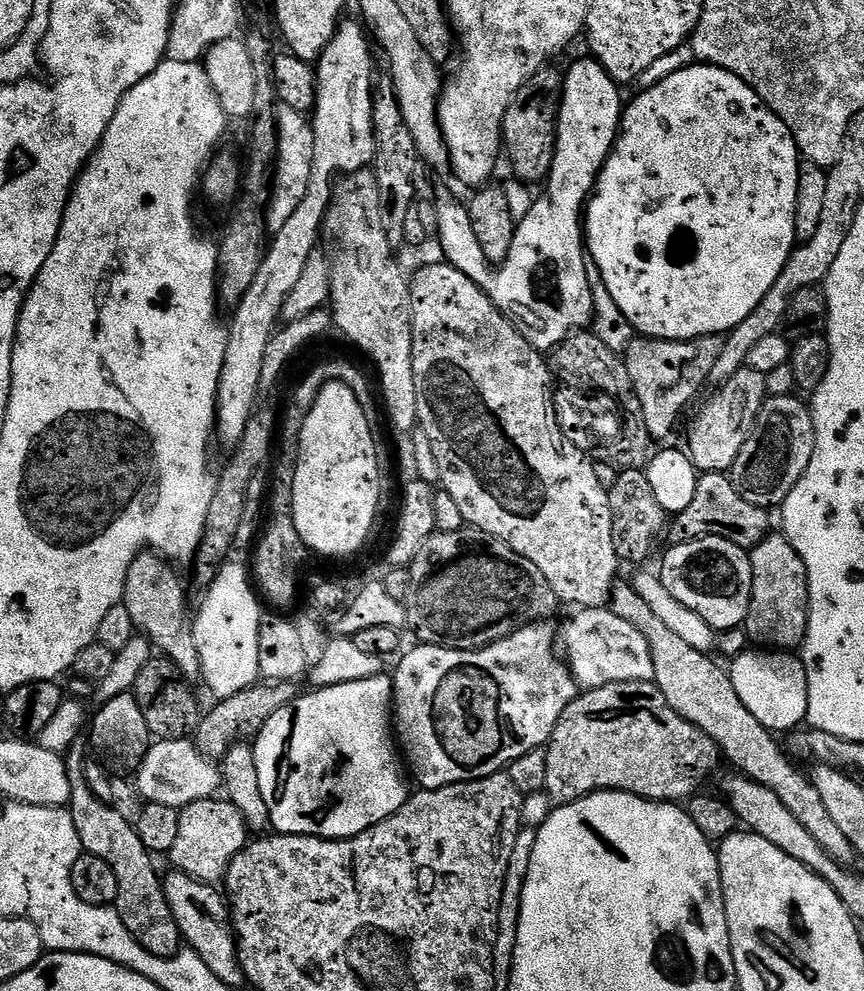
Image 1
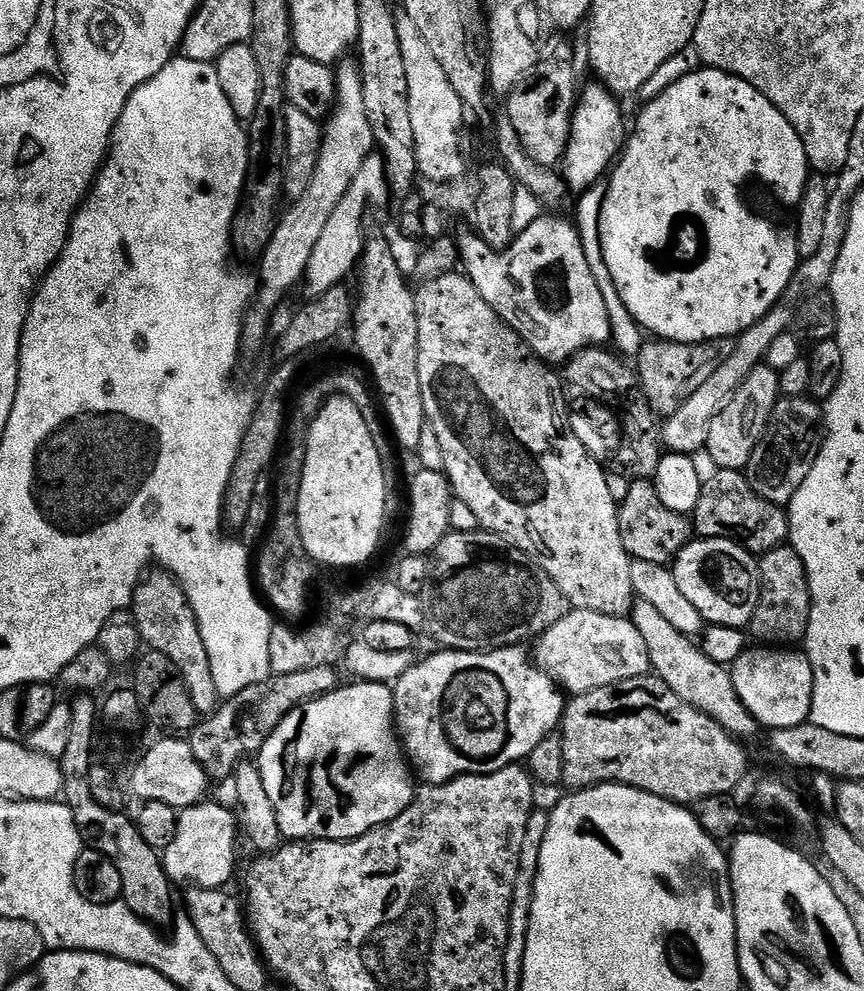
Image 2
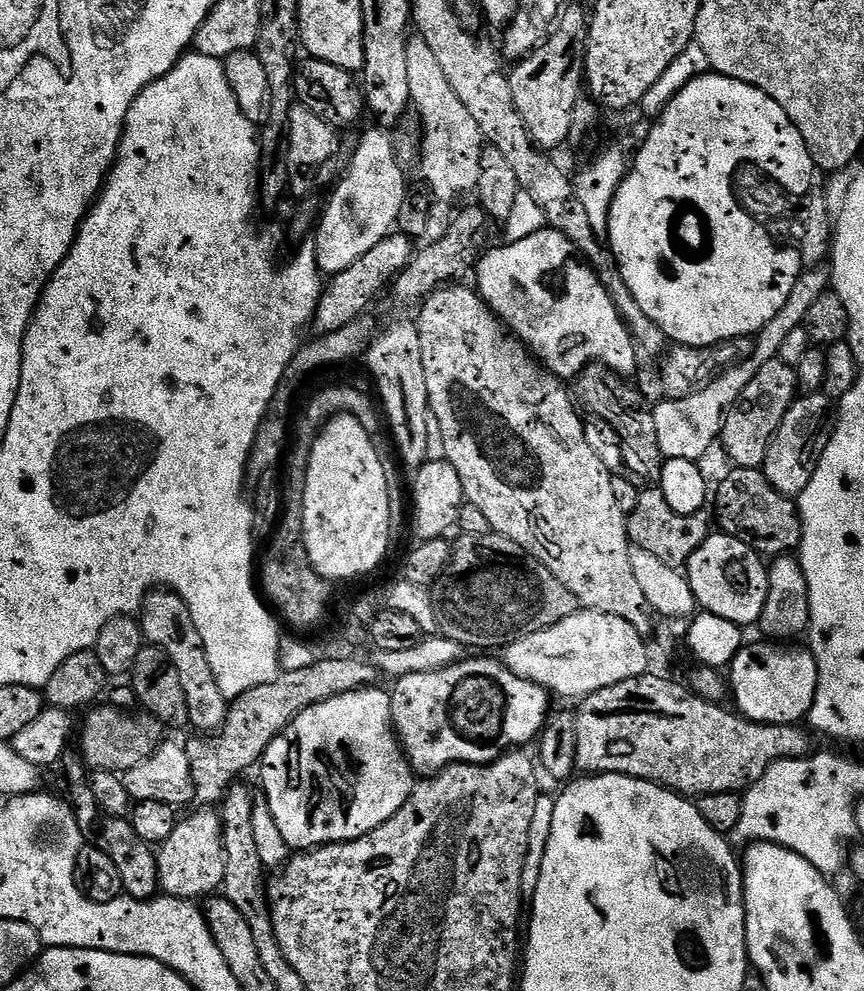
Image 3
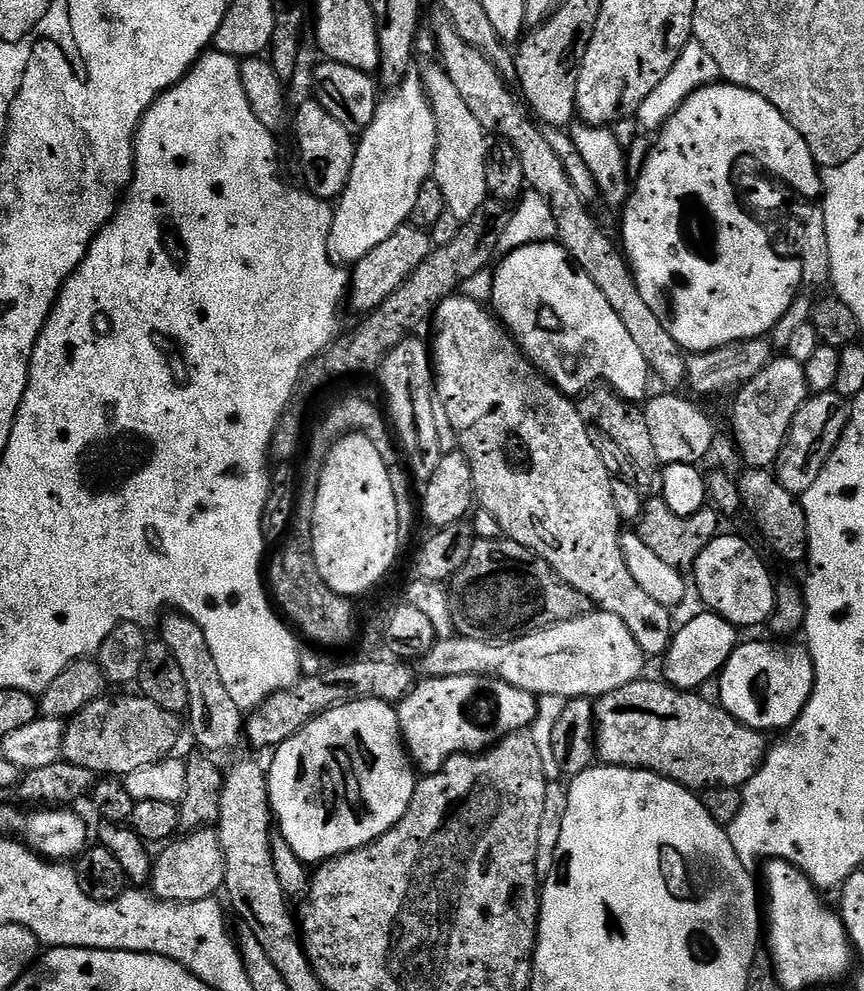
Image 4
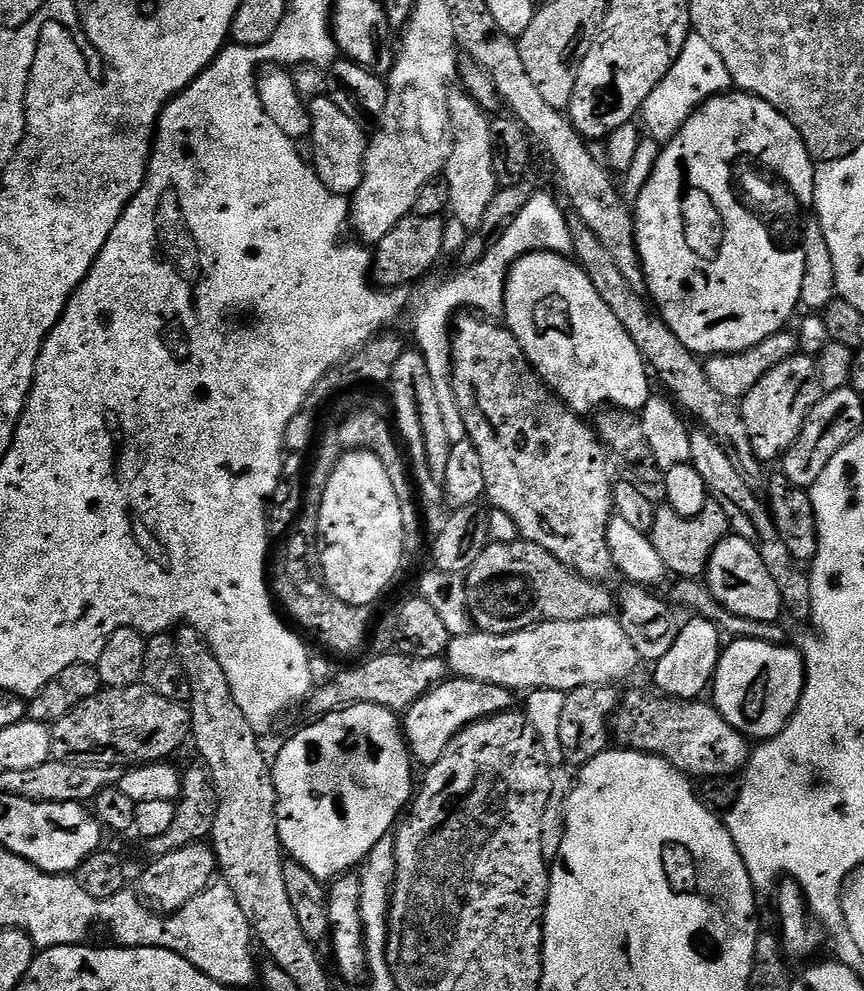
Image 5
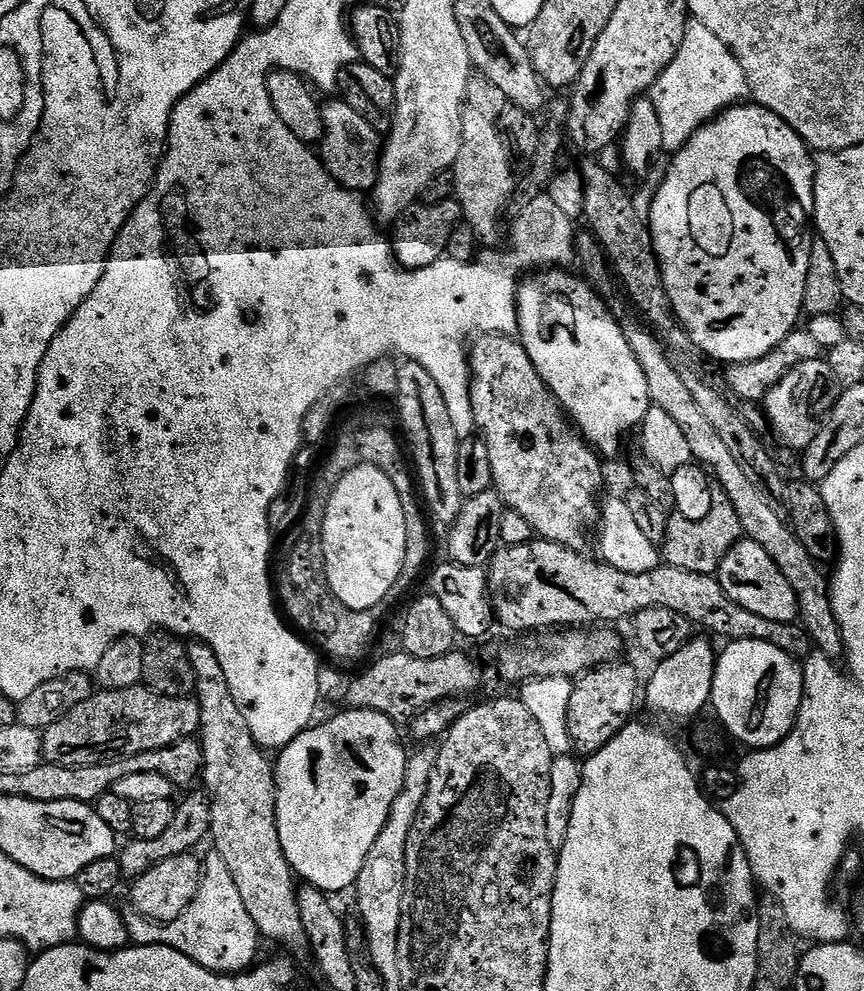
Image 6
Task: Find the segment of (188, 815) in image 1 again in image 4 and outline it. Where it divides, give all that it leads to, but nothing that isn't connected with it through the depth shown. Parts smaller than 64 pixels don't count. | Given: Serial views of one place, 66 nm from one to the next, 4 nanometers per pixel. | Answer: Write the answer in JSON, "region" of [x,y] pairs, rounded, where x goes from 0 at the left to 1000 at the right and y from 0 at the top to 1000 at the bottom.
{"region":[[[244,835],[209,843],[186,856],[190,857],[185,864],[183,860],[176,873],[175,903],[191,910],[214,912],[249,905],[250,899],[258,897],[259,863],[253,843]]]}

